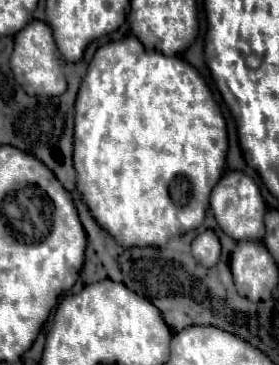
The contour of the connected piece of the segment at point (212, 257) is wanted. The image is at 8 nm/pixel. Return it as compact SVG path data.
M207 229L207 231L203 231L201 235L195 237L195 241L191 245L191 253L199 261L199 265L209 269L209 267L213 267L219 261L221 243L219 243L217 235L211 229Z

